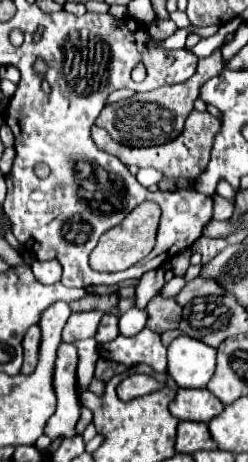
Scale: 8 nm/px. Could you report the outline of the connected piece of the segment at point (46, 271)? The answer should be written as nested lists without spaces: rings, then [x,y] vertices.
[[[37,260],[31,264],[31,268],[33,268],[35,278],[41,284],[55,284],[61,280],[61,268],[59,268],[57,260],[51,260],[51,262],[39,262]]]

